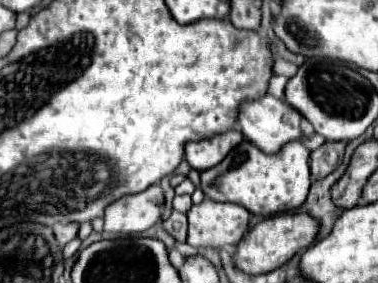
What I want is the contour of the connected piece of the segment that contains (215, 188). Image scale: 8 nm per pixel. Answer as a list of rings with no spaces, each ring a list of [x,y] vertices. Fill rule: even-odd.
[[[296,139],[286,143],[278,153],[264,153],[254,143],[242,141],[238,147],[234,147],[222,163],[216,167],[202,171],[202,185],[200,189],[204,195],[212,201],[224,201],[224,203],[236,203],[246,207],[254,215],[270,217],[278,213],[286,213],[292,209],[298,209],[310,189],[310,151],[306,145]]]

